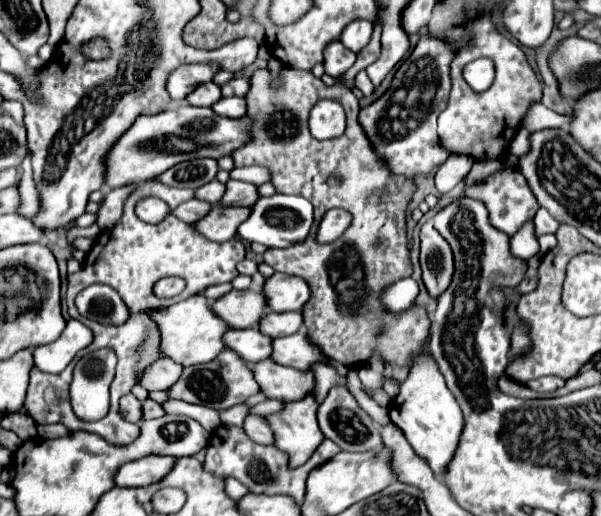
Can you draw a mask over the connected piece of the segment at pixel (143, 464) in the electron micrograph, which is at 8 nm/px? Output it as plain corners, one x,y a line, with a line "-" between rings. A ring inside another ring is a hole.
144,456
122,464
114,474
114,482
116,486
148,486
162,480
170,472
172,464
172,456

